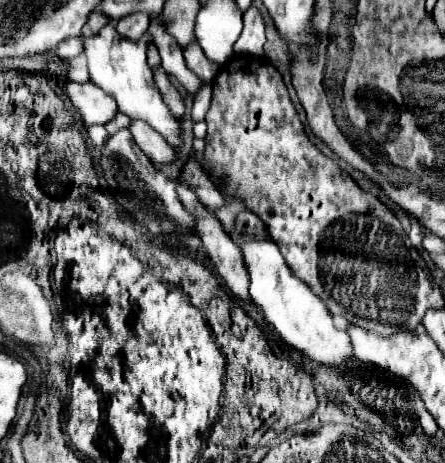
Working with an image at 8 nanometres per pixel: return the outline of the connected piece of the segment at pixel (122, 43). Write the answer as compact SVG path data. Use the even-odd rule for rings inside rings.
M107 22L97 34L89 34L89 36L83 34L81 42L83 42L83 54L87 56L87 70L89 70L91 82L103 88L103 92L115 96L119 110L123 114L127 114L129 118L145 120L159 134L163 134L163 138L171 146L181 146L179 124L175 116L171 114L171 110L163 104L161 94L155 88L153 74L149 72L145 48L147 48L147 42L151 42L151 36L145 34L139 40L127 40L125 36L119 36L119 32L115 30L115 22Z

